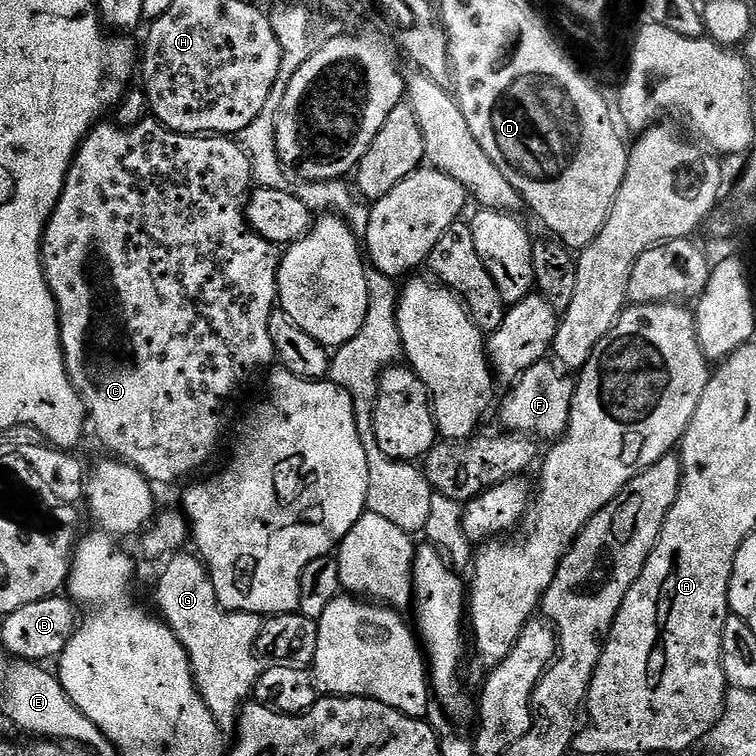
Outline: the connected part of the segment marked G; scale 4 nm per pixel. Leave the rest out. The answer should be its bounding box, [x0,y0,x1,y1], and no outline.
[156,550,262,730]

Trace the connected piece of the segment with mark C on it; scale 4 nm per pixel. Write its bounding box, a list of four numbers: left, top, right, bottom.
[42,118,281,485]

